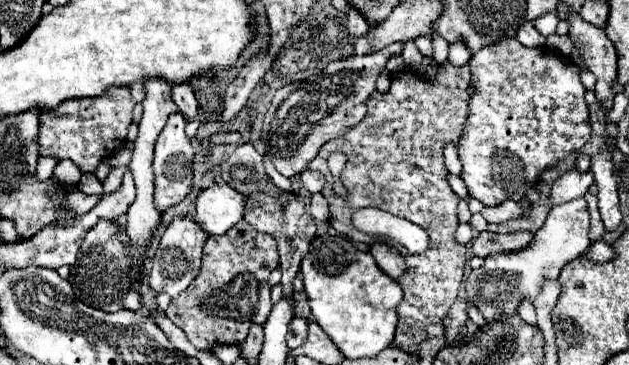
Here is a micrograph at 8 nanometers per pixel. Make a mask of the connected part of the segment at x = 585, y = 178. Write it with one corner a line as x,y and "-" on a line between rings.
578,167
564,173
554,185
552,185
552,203
566,203
572,199
584,197
584,193
594,183
594,173
580,171

